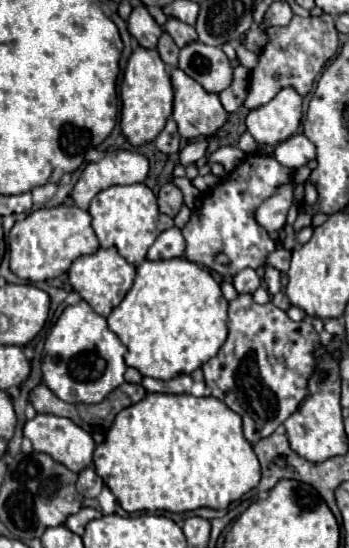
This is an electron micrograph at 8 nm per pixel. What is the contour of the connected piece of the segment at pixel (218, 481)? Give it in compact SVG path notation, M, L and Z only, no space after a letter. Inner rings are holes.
M147 394L139 404L119 412L105 442L95 448L93 464L125 512L191 512L201 506L223 510L261 480L261 466L243 436L241 416L215 396Z

